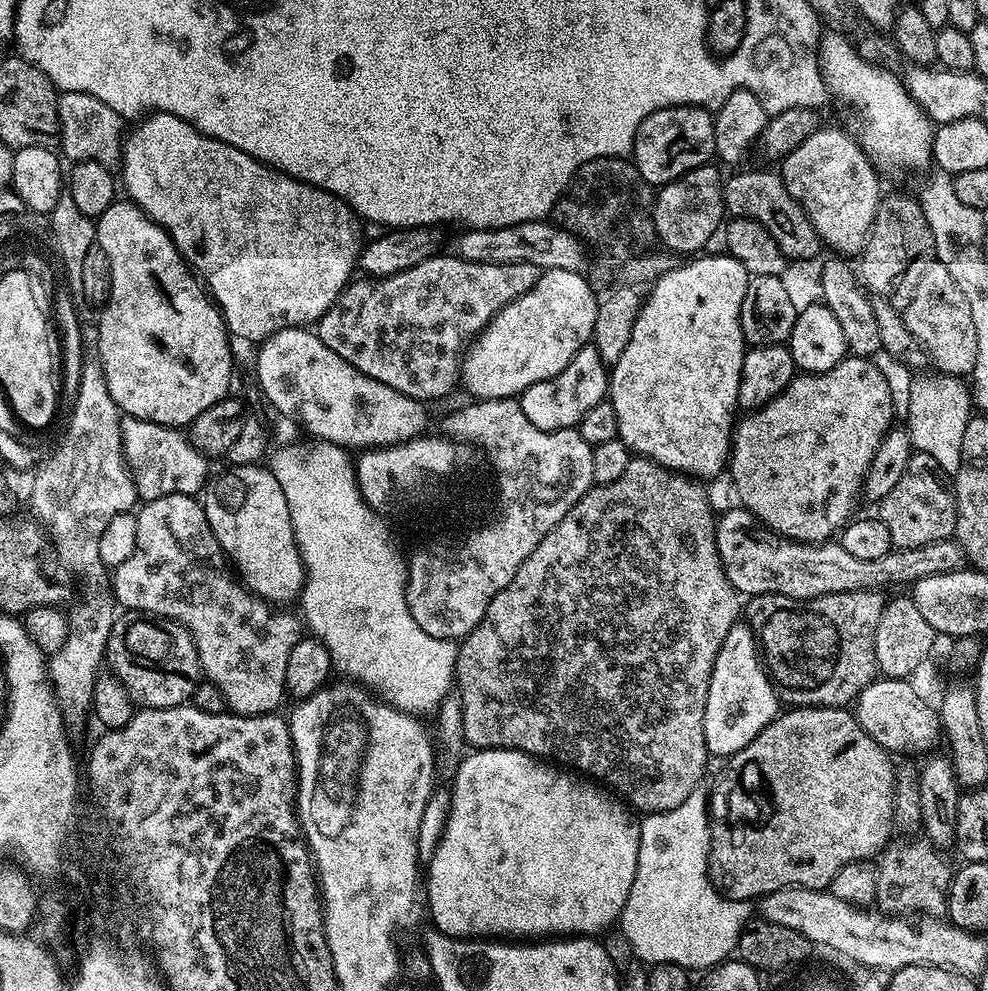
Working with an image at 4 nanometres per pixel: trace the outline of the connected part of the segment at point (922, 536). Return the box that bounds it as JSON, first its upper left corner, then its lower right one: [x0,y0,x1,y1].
[878,451,956,548]

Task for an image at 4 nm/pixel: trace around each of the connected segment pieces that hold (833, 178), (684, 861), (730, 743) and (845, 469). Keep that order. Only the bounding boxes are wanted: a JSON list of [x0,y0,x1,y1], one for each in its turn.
[[782,126,882,258],[618,787,753,970],[704,622,778,758],[730,355,893,544]]

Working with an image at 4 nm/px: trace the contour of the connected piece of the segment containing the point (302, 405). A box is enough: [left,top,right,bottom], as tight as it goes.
[256,328,428,450]

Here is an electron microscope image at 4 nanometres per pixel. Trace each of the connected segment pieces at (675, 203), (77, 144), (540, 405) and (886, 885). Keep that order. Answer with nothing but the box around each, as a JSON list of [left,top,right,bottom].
[[652,163,726,253],[58,92,126,169],[518,346,610,430],[878,838,954,918]]

